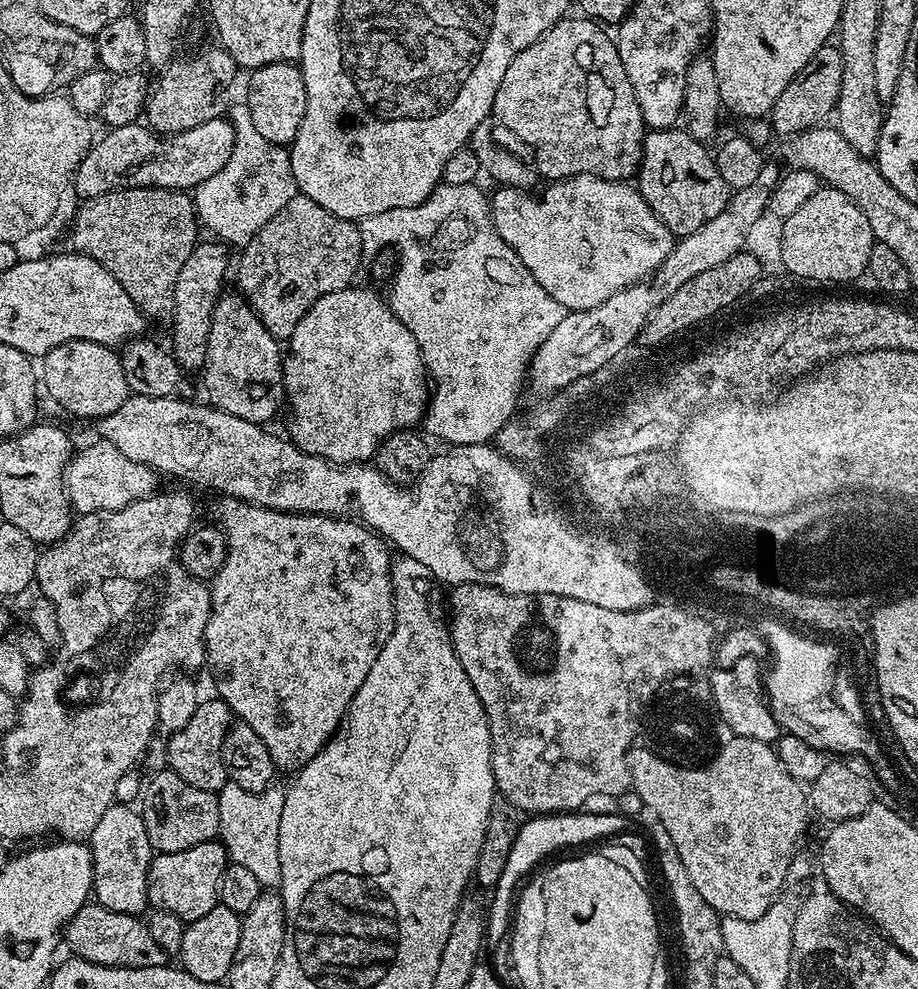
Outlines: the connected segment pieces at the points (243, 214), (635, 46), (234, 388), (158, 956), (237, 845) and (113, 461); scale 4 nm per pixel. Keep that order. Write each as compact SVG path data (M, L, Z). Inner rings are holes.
M247 103L233 107L230 119L234 126L234 150L230 154L230 162L214 174L214 178L206 178L194 189L194 203L199 223L209 228L211 235L225 245L243 246L290 202L290 198L298 195L298 189L292 173L292 158L289 149L283 144L269 142L258 134L254 121L250 118Z
M698 26L668 28L668 36L614 36L614 39L622 58L622 70L626 70L630 86L634 86L634 98L638 98L645 125L652 130L673 127L684 110L686 70L690 58L697 55L692 44L702 44ZM674 36L678 36L678 42L672 42Z
M239 294L221 295L214 306L214 314L210 322L210 338L206 342L206 358L202 369L204 375L204 392L207 403L220 408L234 418L246 418L246 422L267 425L283 409L286 404L284 394L284 362L282 344L275 336L262 326L258 314L250 307L247 300Z
M89 902L70 918L62 933L66 944L81 960L89 960L111 968L162 968L166 957L162 946L154 942L147 923L140 916L115 912L95 902Z
M227 783L217 795L219 839L228 850L228 859L238 866L246 866L265 889L272 890L280 883L278 862L278 822L282 822L282 802L285 789L269 786L261 792L244 790L242 786Z
M101 438L94 440L93 444L86 445L81 452L79 449L73 455L72 459L68 461L67 470L64 472L64 488L68 491L68 502L73 513L85 516L106 510L122 510L122 506L151 496L153 492L157 491L156 478L158 479L158 472L155 469L142 462L131 461L110 441Z

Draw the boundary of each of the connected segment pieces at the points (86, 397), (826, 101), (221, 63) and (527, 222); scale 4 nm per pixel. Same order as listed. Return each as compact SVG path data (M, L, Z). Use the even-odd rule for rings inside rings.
M85 340L62 342L62 346L56 346L44 355L42 364L43 387L45 384L53 402L72 416L97 422L118 410L130 395L120 357L105 344Z
M825 46L794 74L794 78L778 94L778 102L774 102L770 113L770 128L773 133L776 132L780 138L787 138L796 135L797 132L804 132L808 128L819 128L825 123L824 120L833 115L836 111L836 103L842 90L842 54L839 47Z
M204 48L185 60L180 59L173 59L159 73L160 81L157 84L155 81L146 105L147 127L162 136L175 136L182 130L202 126L202 122L210 122L210 118L224 116L230 108L228 95L232 92L238 66L225 48Z
M590 174L568 176L564 180L549 183L547 187L548 189L541 196L532 196L536 194L522 194L521 189L518 188L497 187L495 189L497 192L494 194L491 193L490 196L492 224L498 230L498 234L503 240L512 247L514 254L518 258L522 258L522 266L526 266L526 270L530 270L530 274L534 274L538 286L542 286L542 290L546 290L546 294L550 294L550 298L554 298L554 302L558 302L568 312L581 312L587 308L598 306L602 302L606 302L606 298L610 298L610 294L618 294L618 290L628 288L632 284L639 284L640 281L649 279L652 273L660 269L662 262L670 254L674 243L672 232L656 217L654 210L650 210L650 206L642 198L639 187L618 180L603 180Z

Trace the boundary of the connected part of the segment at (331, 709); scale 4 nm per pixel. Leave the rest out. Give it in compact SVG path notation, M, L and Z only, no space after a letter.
M224 496L216 508L219 527L228 537L228 553L218 574L210 581L212 593L212 613L206 622L204 631L204 654L207 667L212 667L212 676L216 679L215 695L228 703L228 707L243 723L250 725L254 734L266 742L270 758L274 758L277 769L292 768L299 770L306 762L313 760L323 750L324 745L336 735L342 721L348 715L348 707L358 694L358 686L366 682L374 658L386 646L386 638L396 625L396 596L392 593L393 553L389 545L371 528L352 518L325 516L314 512L279 512L273 508L263 508L257 504L248 504L232 496Z

